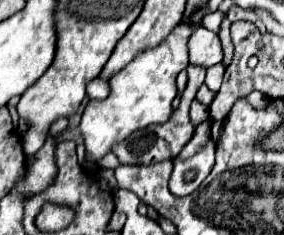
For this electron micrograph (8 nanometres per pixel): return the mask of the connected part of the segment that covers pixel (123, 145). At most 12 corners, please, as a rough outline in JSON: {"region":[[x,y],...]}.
{"region":[[189,64],[178,110],[116,144],[120,164],[174,160],[194,136],[192,98],[206,69]]}

